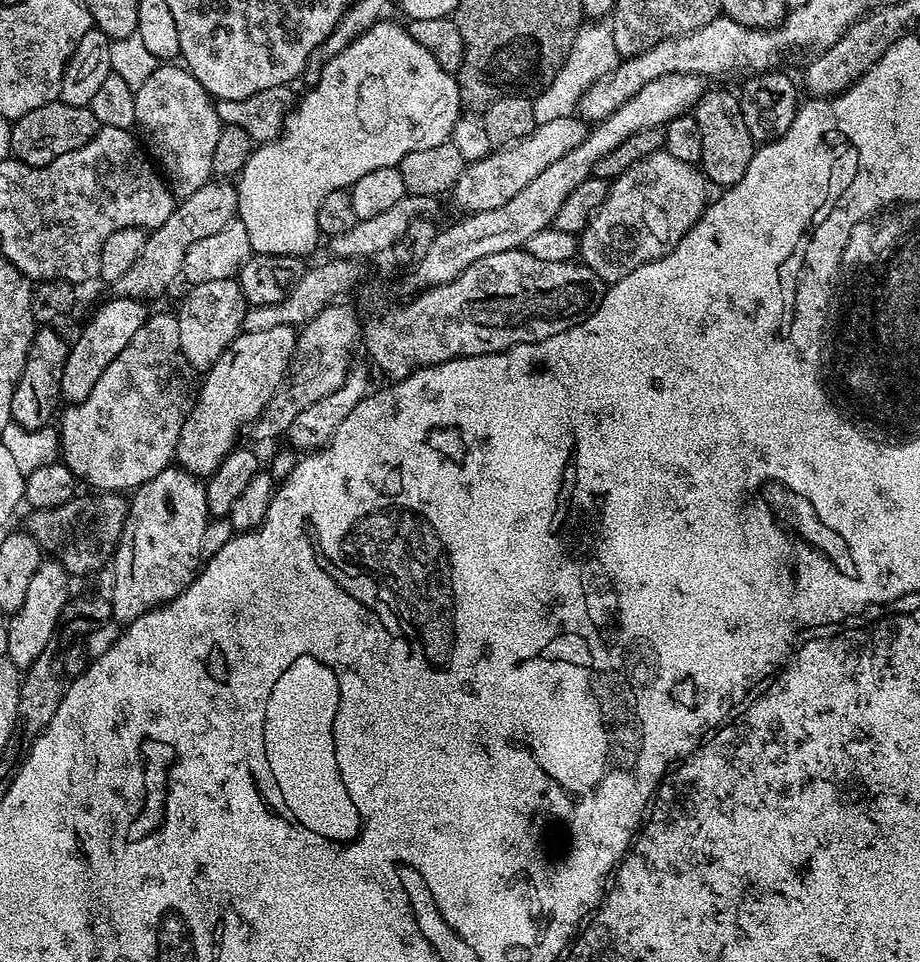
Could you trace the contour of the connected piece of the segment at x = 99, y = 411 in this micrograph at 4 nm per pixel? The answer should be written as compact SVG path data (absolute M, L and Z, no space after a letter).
M153 330L149 340L132 352L124 349L100 373L92 389L83 397L81 404L64 412L64 421L58 424L59 447L63 463L76 478L93 484L96 490L123 493L124 488L135 490L162 469L173 463L176 444L189 401L180 400L180 388L176 385L176 368L172 365L172 352L160 345L160 332Z

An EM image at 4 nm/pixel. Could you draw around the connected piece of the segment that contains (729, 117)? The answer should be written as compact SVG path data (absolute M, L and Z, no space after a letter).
M705 91L696 104L694 115L698 122L698 130L702 134L702 154L698 164L705 177L713 185L716 183L717 189L720 190L732 188L738 182L742 182L758 144L753 140L750 129L746 127L746 118L742 118L739 95L735 91Z

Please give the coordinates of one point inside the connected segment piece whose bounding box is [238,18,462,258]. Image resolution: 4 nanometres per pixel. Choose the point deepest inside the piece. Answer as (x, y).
(383, 96)

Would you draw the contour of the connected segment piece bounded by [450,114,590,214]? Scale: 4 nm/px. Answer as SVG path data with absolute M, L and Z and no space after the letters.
M576 114L545 119L537 123L535 130L525 140L497 147L488 156L469 163L451 191L451 199L456 199L457 206L466 208L465 211L470 214L494 210L538 178L540 171L577 148L588 137L589 131L589 125Z

